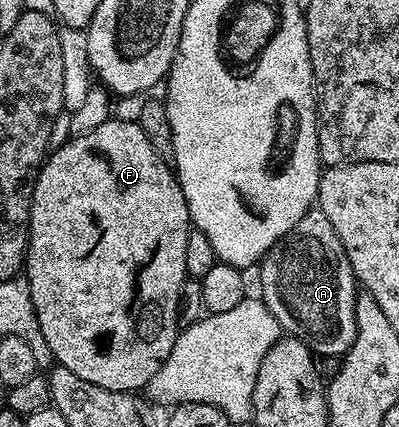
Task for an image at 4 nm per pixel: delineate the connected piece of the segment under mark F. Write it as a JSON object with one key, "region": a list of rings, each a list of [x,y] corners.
{"region":[[[111,117],[106,123],[99,125],[99,129],[91,129],[82,135],[73,135],[70,140],[70,143],[63,144],[58,151],[56,148],[56,150],[46,158],[40,173],[37,174],[37,180],[33,186],[31,205],[29,206],[29,248],[25,250],[23,277],[29,283],[29,288],[31,289],[31,301],[35,305],[35,317],[39,321],[39,329],[43,329],[43,337],[47,341],[49,352],[53,355],[54,360],[56,360],[60,366],[70,370],[75,376],[82,378],[83,381],[90,382],[93,385],[102,386],[103,389],[137,393],[140,392],[140,387],[141,390],[148,388],[151,377],[155,377],[155,373],[163,365],[163,361],[167,361],[167,357],[171,353],[171,345],[175,345],[175,341],[177,340],[177,332],[179,330],[177,310],[181,304],[181,290],[183,289],[183,285],[187,278],[185,274],[185,270],[187,269],[187,237],[191,230],[187,201],[183,197],[183,189],[177,183],[177,176],[174,168],[170,166],[170,164],[163,162],[159,157],[159,153],[155,153],[155,149],[151,149],[151,141],[147,141],[147,137],[143,137],[143,129],[139,124],[128,123],[122,119]]]}

